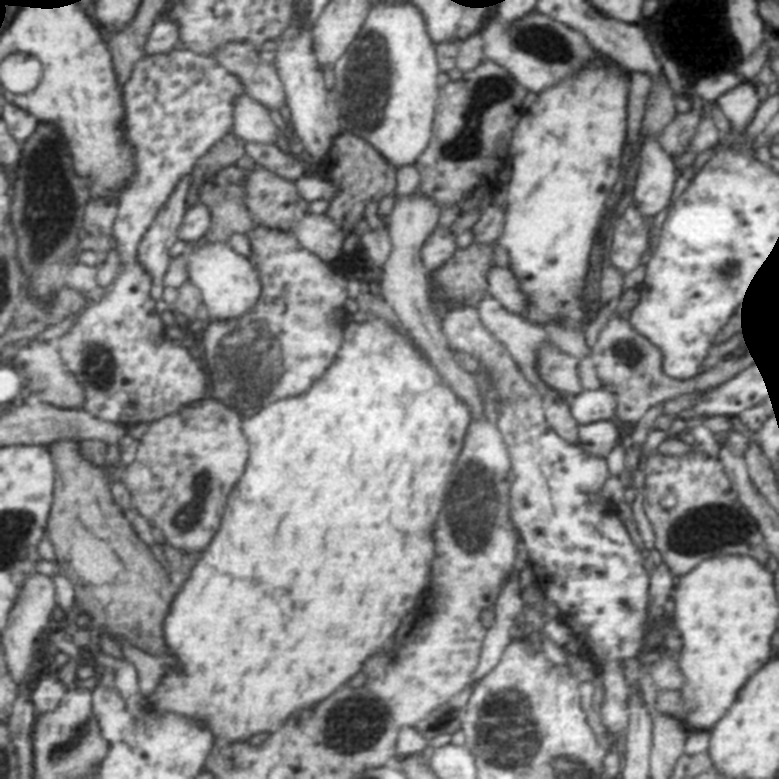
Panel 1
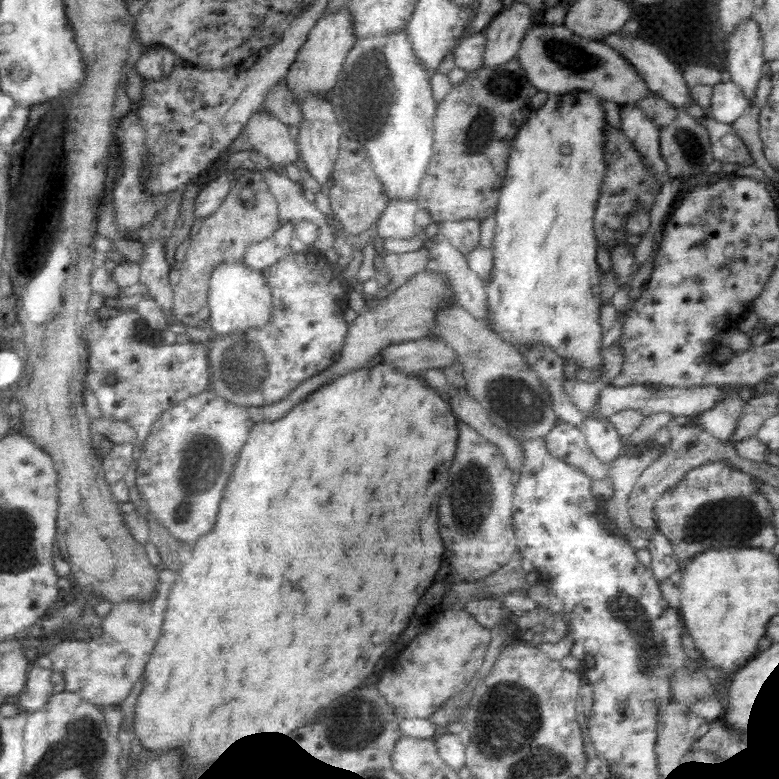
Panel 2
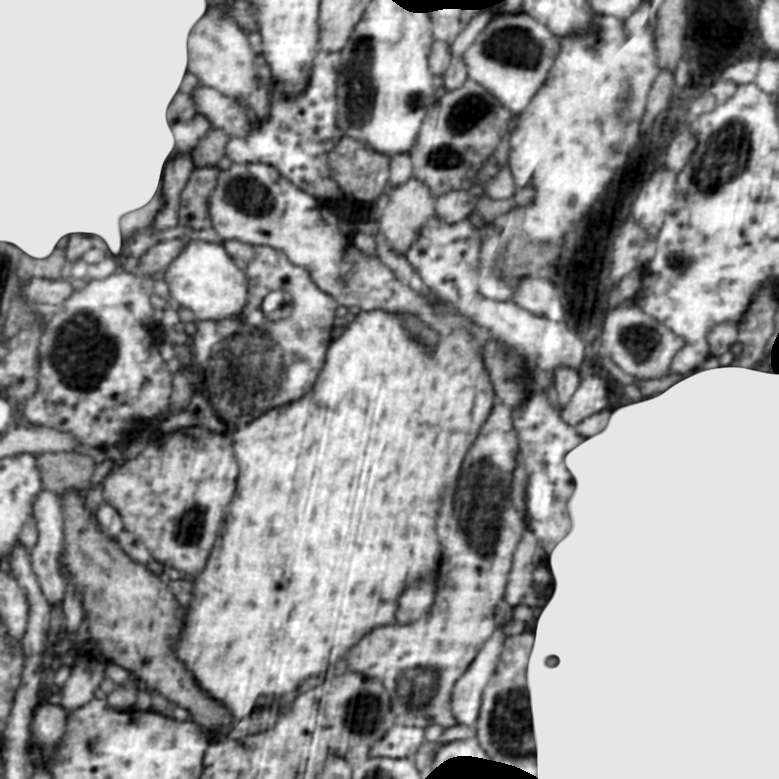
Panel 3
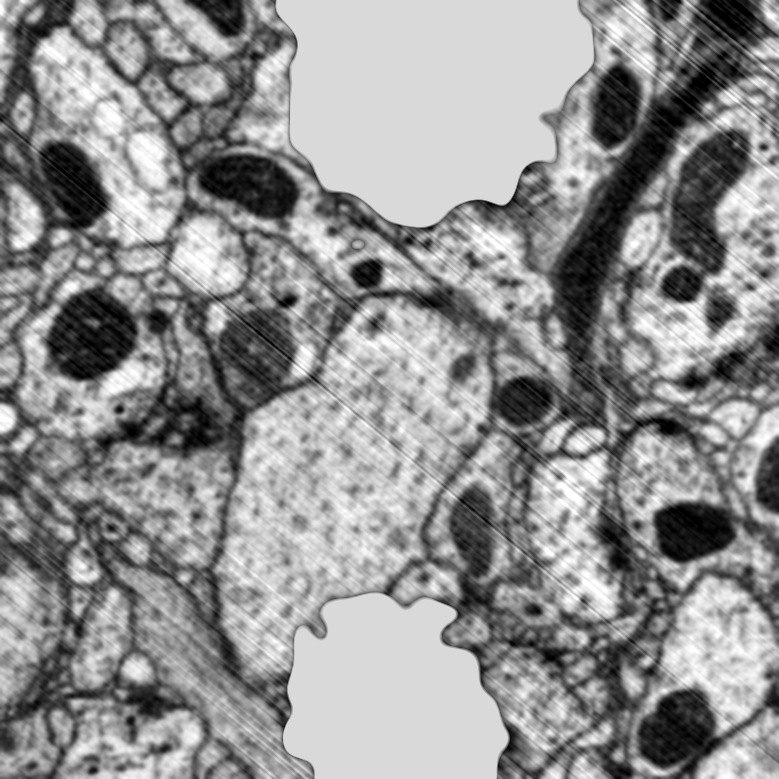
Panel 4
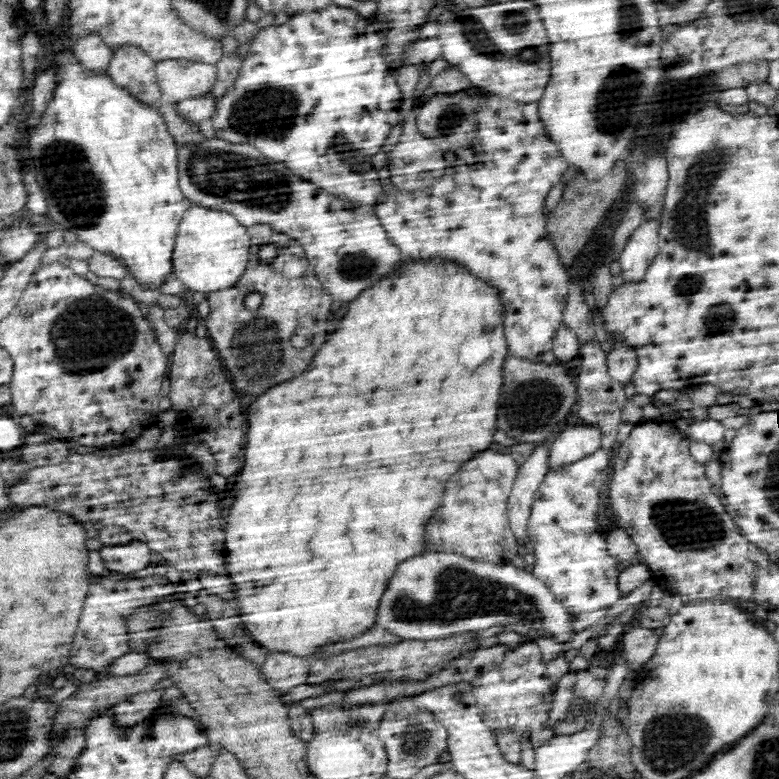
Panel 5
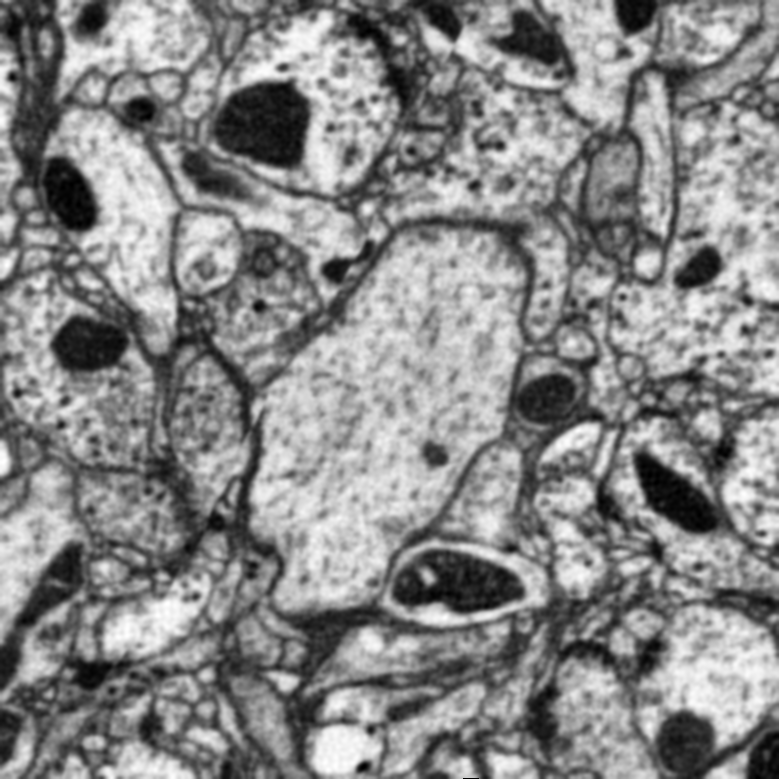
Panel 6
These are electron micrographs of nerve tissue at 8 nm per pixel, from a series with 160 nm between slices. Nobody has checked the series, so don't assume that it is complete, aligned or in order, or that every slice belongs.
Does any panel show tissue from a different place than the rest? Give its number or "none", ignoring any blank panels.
none

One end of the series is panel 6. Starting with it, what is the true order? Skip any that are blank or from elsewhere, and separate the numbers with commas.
6, 5, 4, 3, 1, 2

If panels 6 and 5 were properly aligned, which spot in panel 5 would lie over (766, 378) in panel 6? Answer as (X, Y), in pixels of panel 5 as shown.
(761, 388)

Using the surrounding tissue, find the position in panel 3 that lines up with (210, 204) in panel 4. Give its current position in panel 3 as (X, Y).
(203, 216)

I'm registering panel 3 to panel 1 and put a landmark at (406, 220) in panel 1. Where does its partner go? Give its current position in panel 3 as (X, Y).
(399, 232)

